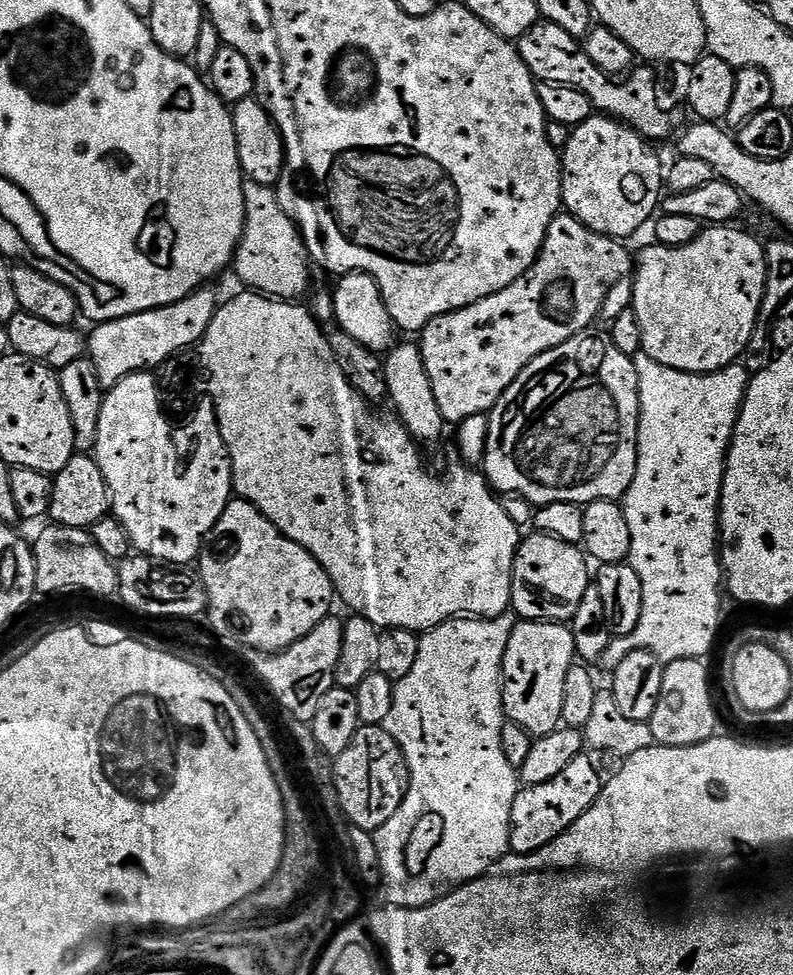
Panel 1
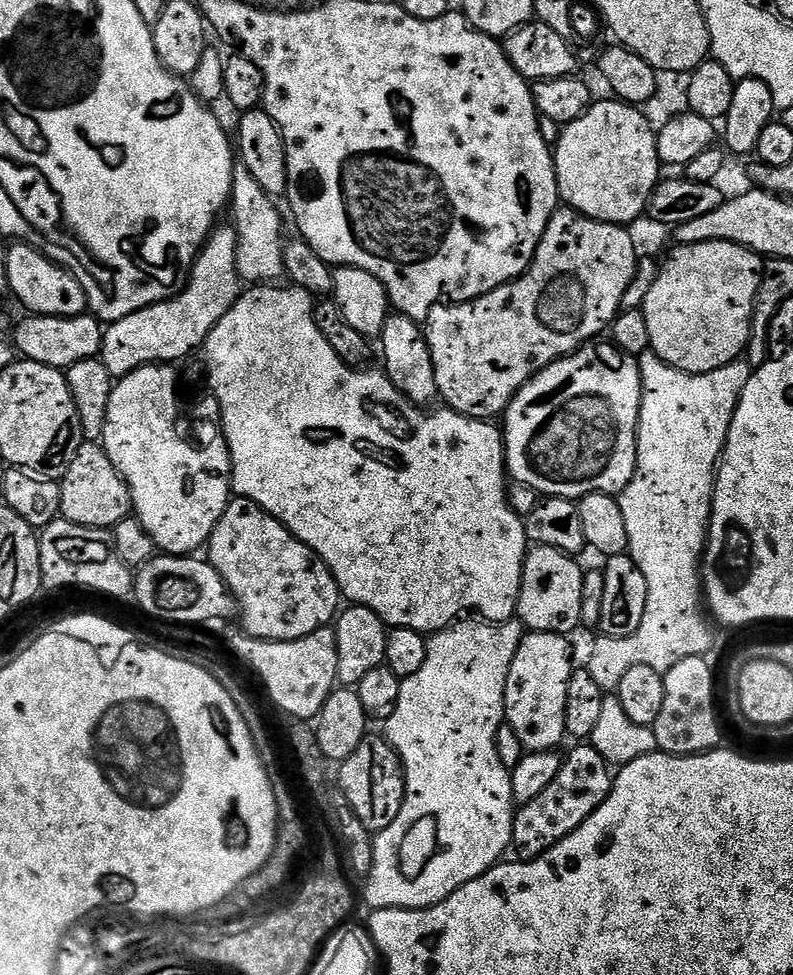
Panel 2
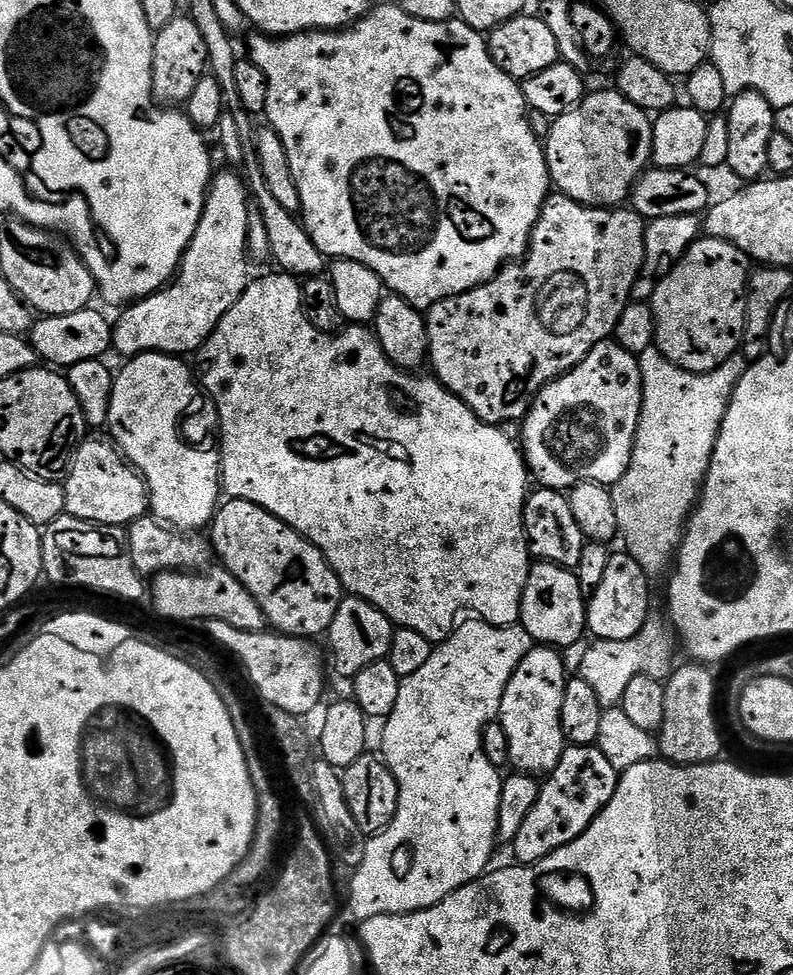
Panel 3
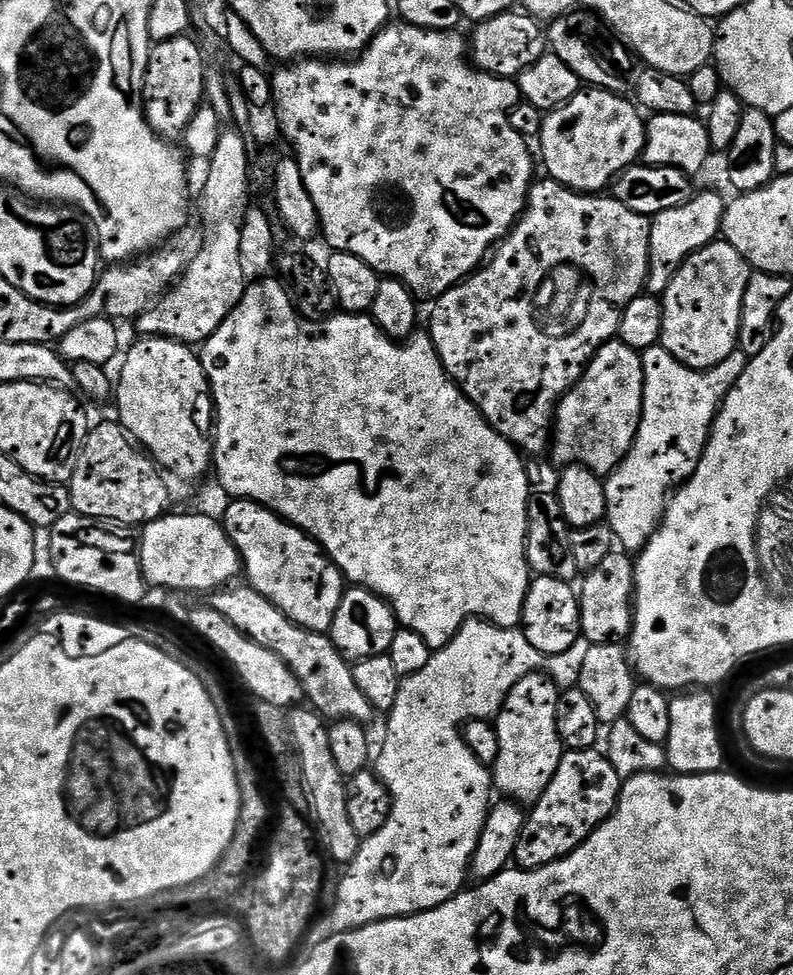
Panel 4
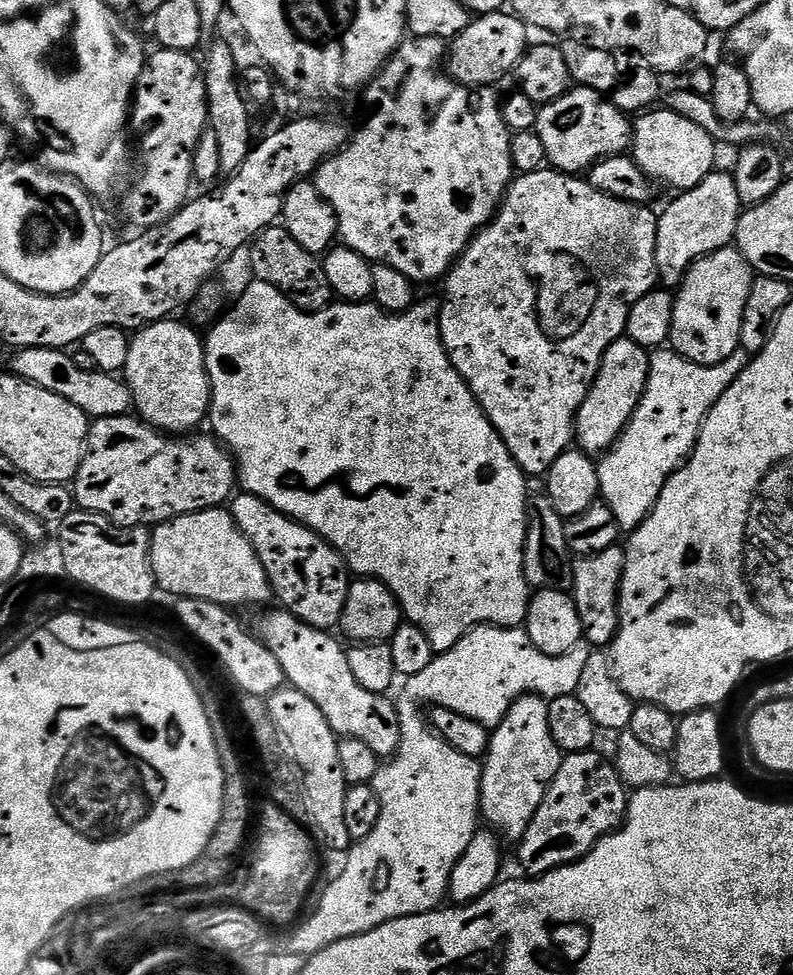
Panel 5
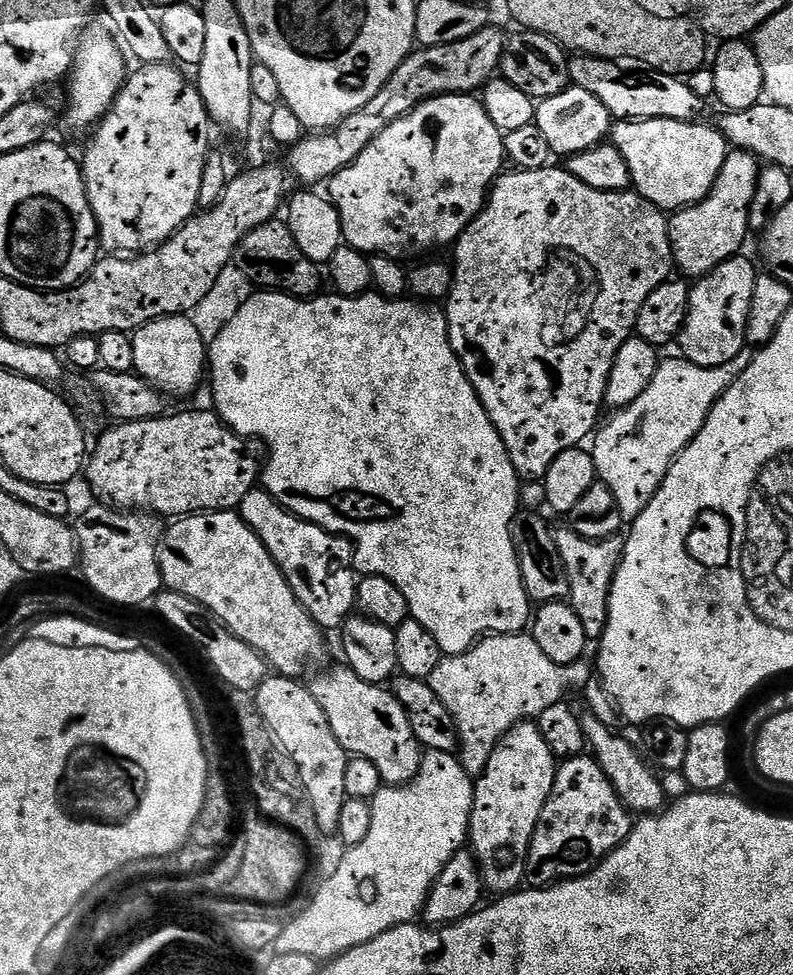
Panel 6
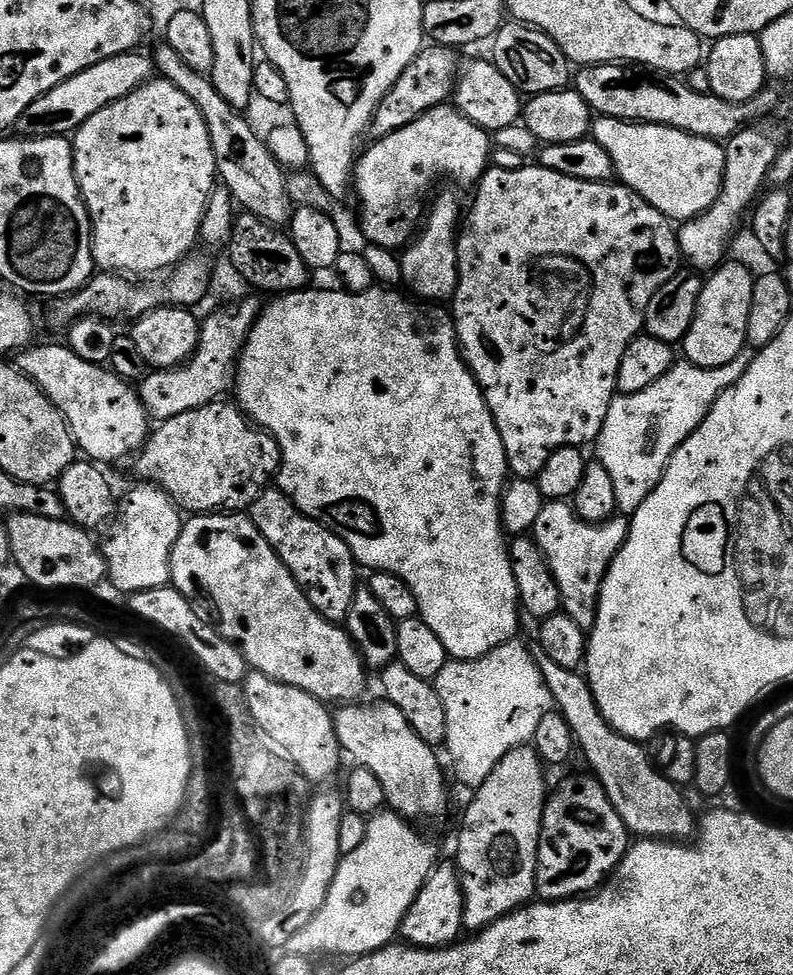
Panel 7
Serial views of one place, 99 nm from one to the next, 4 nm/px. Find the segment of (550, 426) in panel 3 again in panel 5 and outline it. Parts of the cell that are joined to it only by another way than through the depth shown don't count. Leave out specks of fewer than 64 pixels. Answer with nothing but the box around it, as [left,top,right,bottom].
[574,338,650,458]

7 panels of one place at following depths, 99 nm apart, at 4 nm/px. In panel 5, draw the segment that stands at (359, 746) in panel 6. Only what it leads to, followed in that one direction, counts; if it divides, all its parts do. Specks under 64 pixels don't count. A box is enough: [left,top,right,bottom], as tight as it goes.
[256,606,400,758]

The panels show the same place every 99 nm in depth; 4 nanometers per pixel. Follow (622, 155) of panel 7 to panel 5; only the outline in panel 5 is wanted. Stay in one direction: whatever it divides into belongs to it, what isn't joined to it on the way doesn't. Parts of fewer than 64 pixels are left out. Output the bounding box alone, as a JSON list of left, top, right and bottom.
[630,110,718,192]

